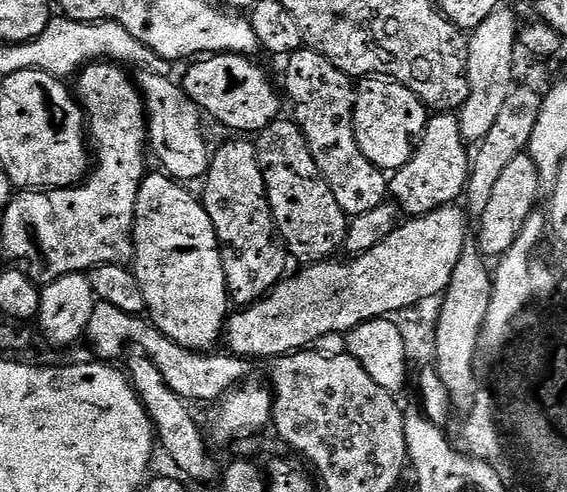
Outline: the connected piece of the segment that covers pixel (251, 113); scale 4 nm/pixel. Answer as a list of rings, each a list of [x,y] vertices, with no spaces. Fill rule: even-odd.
[[[212,54],[192,61],[187,75],[181,78],[181,85],[186,94],[191,97],[208,119],[216,118],[223,126],[231,130],[240,130],[240,135],[255,136],[279,117],[279,94],[271,83],[271,78],[255,63],[254,57],[245,54]]]

